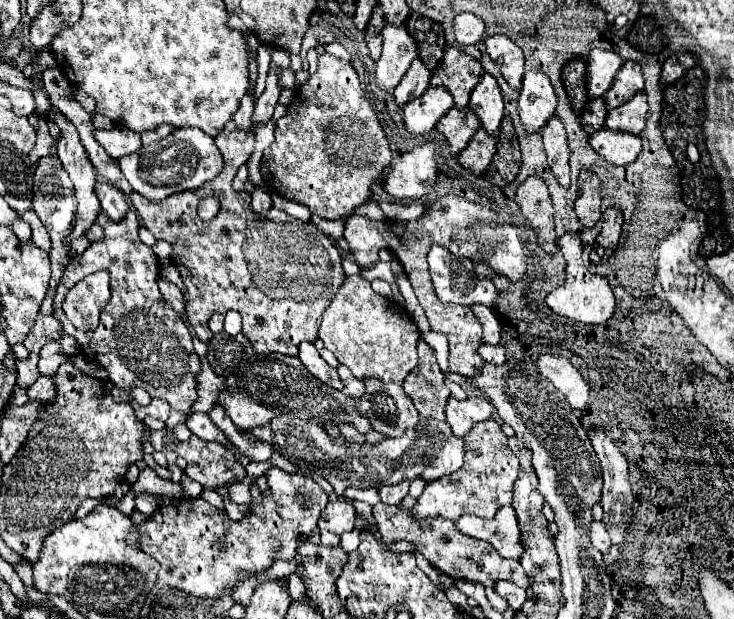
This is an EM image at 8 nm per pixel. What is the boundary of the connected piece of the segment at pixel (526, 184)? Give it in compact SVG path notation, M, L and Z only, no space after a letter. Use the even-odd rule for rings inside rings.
M542 176L526 178L516 190L516 204L528 218L530 226L536 230L538 244L550 244L550 248L546 248L546 254L558 252L558 248L554 248L556 244L554 206L546 180Z

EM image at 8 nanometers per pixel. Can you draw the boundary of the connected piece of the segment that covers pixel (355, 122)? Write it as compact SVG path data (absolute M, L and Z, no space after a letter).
M330 54L318 58L318 70L302 86L294 90L294 100L286 114L276 122L276 140L262 156L262 178L270 180L274 176L274 188L282 188L283 197L290 202L298 202L310 208L312 214L336 220L354 214L354 210L372 198L374 180L382 180L384 170L390 166L392 150L376 116L376 110L364 96L362 84L350 62L340 60Z

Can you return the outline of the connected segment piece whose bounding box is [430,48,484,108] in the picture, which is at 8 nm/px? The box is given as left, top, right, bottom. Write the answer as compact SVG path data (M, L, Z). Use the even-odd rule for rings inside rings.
M446 48L444 58L432 72L432 86L444 86L450 90L458 108L466 108L470 92L480 82L484 68L482 62L472 58L460 48Z

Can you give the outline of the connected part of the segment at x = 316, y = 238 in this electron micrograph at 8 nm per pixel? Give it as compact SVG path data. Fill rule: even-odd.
M46 70L42 74L42 82L48 90L50 102L58 106L60 112L64 112L66 118L72 120L78 128L80 140L88 150L88 158L92 160L94 168L108 182L128 194L128 200L132 202L138 218L156 238L172 242L172 262L186 282L186 318L190 328L204 343L208 343L214 336L208 330L208 320L212 312L224 314L228 310L236 310L242 314L242 330L254 344L256 352L280 352L296 356L300 342L314 342L318 338L320 316L330 304L330 296L336 294L342 280L346 278L342 270L342 254L334 246L334 242L326 234L322 234L312 222L302 222L288 216L286 212L270 208L270 220L274 220L274 224L294 224L294 228L298 228L298 236L302 236L302 256L286 256L286 260L278 264L278 268L282 268L282 276L266 276L266 280L258 280L258 284L254 284L254 276L250 276L250 264L246 264L246 232L250 232L250 224L254 224L254 212L248 206L250 194L236 192L230 186L232 176L242 164L246 164L254 150L252 128L240 130L234 120L230 120L226 128L214 138L220 154L224 156L224 170L218 174L218 178L206 182L198 190L178 192L162 202L152 202L132 192L130 184L122 176L118 162L108 156L106 150L98 144L98 140L94 138L96 128L92 124L92 116L74 98L68 96L70 82L62 74L62 70ZM206 196L214 196L220 202L220 210L212 220L200 220L198 216L198 202Z

